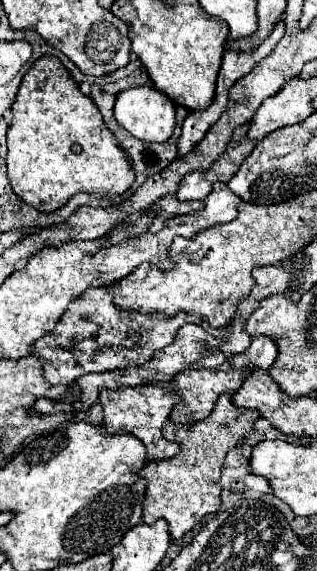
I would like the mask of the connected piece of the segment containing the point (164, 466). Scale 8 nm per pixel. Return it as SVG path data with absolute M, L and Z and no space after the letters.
M222 394L216 400L212 414L184 428L174 422L166 422L162 434L170 442L180 444L180 454L170 460L160 460L158 464L146 464L140 476L146 480L146 498L142 502L142 522L154 524L158 518L168 522L168 532L174 540L182 538L190 532L198 522L202 522L208 514L216 514L220 508L220 468L224 456L254 428L254 422L260 418L254 410L236 408L230 402L232 394Z

